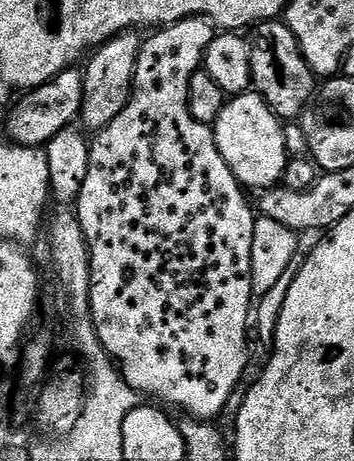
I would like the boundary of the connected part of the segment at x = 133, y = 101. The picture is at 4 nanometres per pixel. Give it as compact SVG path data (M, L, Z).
M202 16L182 18L171 26L156 29L152 33L155 35L140 45L135 79L131 85L131 99L125 104L117 120L113 120L113 124L98 131L90 139L89 172L85 172L85 184L81 184L77 199L77 217L91 258L91 320L105 352L118 367L124 380L140 395L148 394L151 397L148 399L158 400L160 403L168 402L163 404L168 407L176 406L177 409L184 410L184 415L200 420L218 419L218 414L224 413L227 407L229 396L236 393L238 382L248 364L247 321L250 323L253 318L250 256L253 251L253 228L257 214L252 203L251 206L247 203L248 195L244 187L240 186L233 176L229 164L225 164L225 156L221 156L215 143L214 129L193 120L193 112L189 108L191 78L202 67L205 52L216 33L216 27Z

